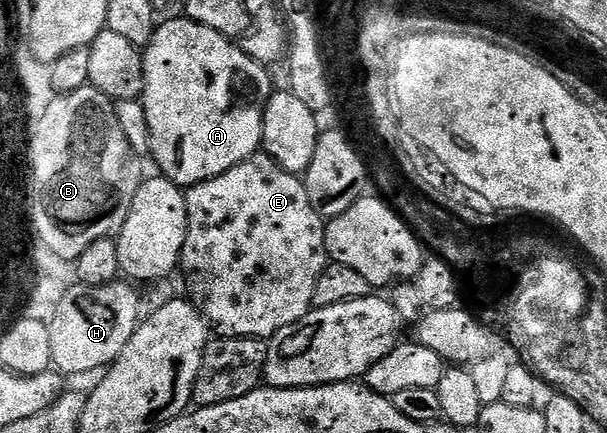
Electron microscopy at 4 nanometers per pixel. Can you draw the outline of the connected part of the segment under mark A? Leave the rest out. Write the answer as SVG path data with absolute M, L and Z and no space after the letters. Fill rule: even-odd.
M180 16L180 18L171 18L168 22L160 21L155 28L155 34L151 37L151 43L142 51L143 56L143 97L141 99L145 108L145 120L149 122L149 140L151 141L150 157L155 158L159 165L158 173L177 183L180 188L195 186L198 182L209 180L213 176L221 176L229 172L237 164L241 164L247 158L252 158L254 154L260 153L263 144L263 133L261 124L263 123L263 113L267 99L273 93L272 75L264 63L253 60L246 54L235 42L231 42L221 32L217 32L208 26L202 26L192 18Z

